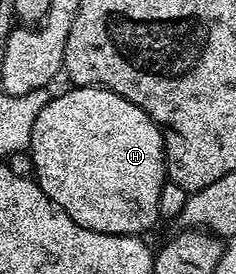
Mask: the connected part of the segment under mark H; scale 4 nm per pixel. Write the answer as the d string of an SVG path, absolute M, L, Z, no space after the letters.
M75 86L70 89L64 94L57 95L56 98L54 95L48 100L45 108L41 108L41 116L37 116L37 120L33 124L29 155L31 154L31 162L35 165L34 177L37 179L39 187L45 192L45 196L49 196L72 220L81 224L81 228L89 228L93 232L102 234L142 235L144 233L142 230L147 230L154 222L160 221L157 200L161 200L161 188L164 182L168 181L162 129L146 112L137 108L137 104L117 96L112 90L102 90L99 86Z

